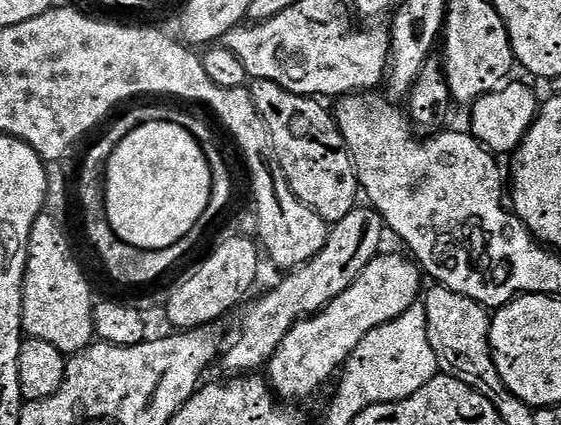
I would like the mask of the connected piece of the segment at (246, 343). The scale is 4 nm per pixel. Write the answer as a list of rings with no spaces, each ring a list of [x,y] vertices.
[[[368,204],[355,208],[343,216],[343,220],[332,223],[329,239],[320,254],[296,270],[288,271],[274,290],[267,291],[258,302],[250,304],[241,322],[241,335],[234,340],[233,347],[230,350],[228,347],[223,354],[223,362],[225,358],[229,372],[253,372],[256,366],[264,367],[295,323],[319,313],[340,294],[347,292],[359,272],[363,272],[369,261],[377,257],[377,245],[381,242],[381,233],[384,235],[386,230],[381,213]]]

